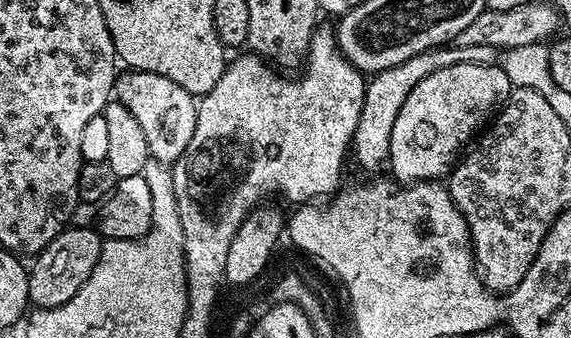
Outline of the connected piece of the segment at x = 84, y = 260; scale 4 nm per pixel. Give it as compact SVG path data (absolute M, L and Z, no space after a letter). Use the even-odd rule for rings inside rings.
M74 228L63 229L60 235L56 235L56 239L52 239L52 243L48 243L48 247L44 247L41 253L33 258L34 266L31 264L28 269L28 295L31 306L55 309L68 303L68 299L72 299L72 295L76 295L76 291L84 287L88 275L92 275L92 267L96 267L100 259L104 238L97 228Z

